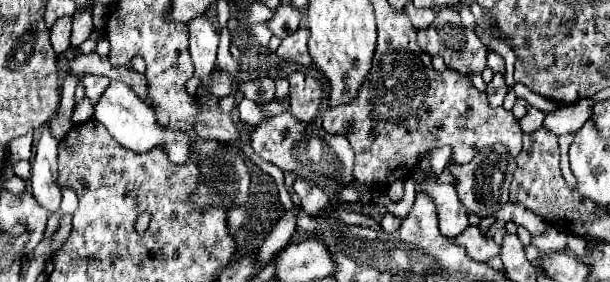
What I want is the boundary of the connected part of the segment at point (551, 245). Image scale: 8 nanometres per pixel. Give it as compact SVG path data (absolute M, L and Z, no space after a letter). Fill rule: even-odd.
M549 228L547 234L541 238L533 238L533 246L539 252L553 252L553 250L565 250L565 232L557 228Z

